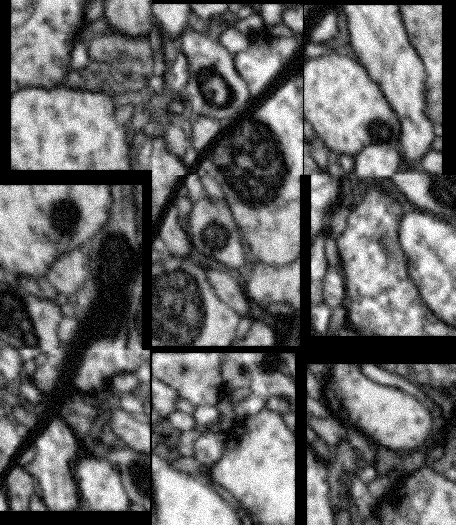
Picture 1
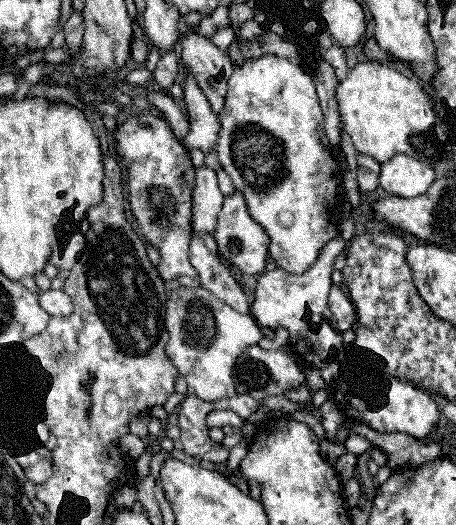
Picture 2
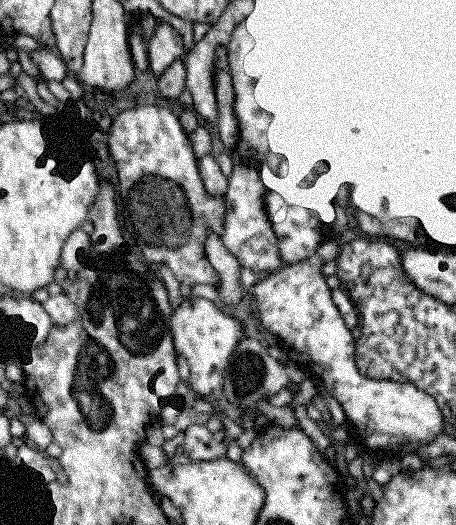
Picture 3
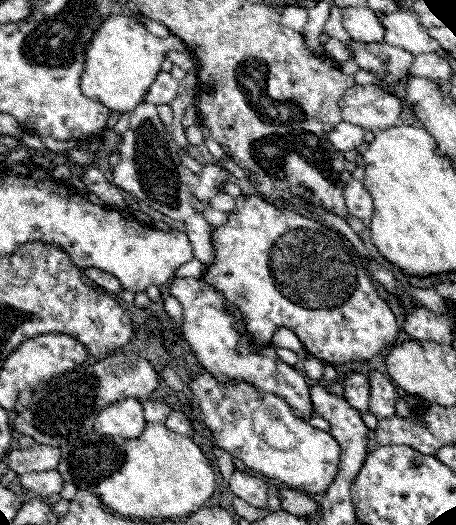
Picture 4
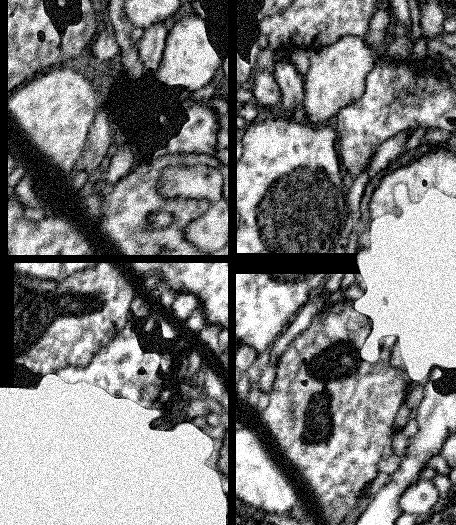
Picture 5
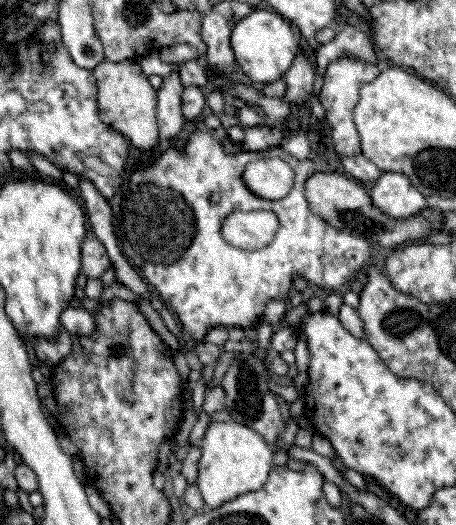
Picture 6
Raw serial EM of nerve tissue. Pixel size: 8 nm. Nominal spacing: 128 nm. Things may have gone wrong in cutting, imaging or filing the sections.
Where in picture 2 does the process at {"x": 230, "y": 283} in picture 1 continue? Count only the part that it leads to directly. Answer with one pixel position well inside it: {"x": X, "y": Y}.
{"x": 216, "y": 278}

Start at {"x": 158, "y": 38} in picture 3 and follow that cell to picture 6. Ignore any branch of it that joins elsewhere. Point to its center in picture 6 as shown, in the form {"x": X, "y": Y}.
{"x": 171, "y": 121}

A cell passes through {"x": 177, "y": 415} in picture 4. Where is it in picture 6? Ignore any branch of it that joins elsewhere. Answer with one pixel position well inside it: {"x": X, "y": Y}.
{"x": 343, "y": 78}

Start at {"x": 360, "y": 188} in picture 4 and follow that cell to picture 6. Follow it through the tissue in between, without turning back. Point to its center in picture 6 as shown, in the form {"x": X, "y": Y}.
{"x": 95, "y": 262}

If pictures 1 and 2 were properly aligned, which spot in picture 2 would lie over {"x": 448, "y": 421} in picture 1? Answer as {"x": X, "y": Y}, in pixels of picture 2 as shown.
{"x": 455, "y": 415}

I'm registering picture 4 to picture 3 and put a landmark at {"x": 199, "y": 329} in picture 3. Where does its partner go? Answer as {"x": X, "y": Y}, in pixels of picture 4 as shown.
{"x": 219, "y": 190}

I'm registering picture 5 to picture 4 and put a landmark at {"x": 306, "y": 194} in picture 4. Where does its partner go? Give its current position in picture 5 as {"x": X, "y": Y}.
{"x": 328, "y": 299}

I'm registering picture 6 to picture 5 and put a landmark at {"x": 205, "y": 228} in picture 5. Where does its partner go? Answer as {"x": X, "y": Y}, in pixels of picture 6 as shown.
{"x": 246, "y": 227}

